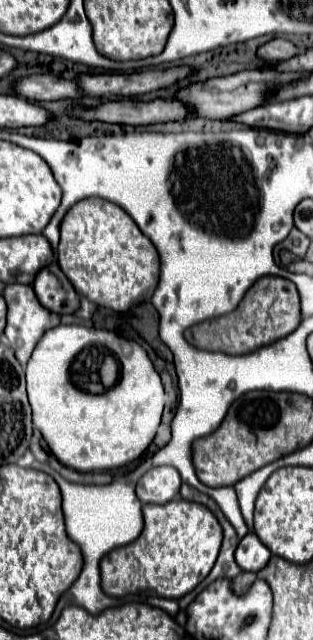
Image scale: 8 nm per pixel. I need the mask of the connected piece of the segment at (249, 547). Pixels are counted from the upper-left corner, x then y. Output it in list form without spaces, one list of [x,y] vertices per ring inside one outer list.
[[[248,533],[236,549],[236,563],[242,571],[258,573],[262,567],[266,567],[270,555],[270,549],[258,537],[254,533]]]

